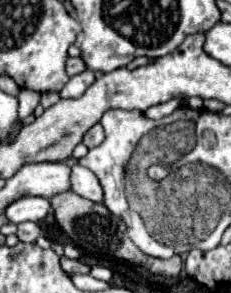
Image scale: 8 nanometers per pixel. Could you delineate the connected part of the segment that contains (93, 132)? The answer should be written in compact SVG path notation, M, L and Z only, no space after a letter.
M95 124L95 126L85 134L83 144L85 144L87 148L93 148L93 146L99 146L101 142L103 142L103 128L101 128L101 124Z

